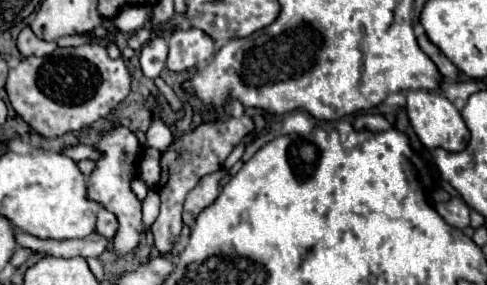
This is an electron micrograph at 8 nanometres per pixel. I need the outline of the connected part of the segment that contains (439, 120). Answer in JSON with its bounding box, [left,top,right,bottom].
[406,90,470,152]

